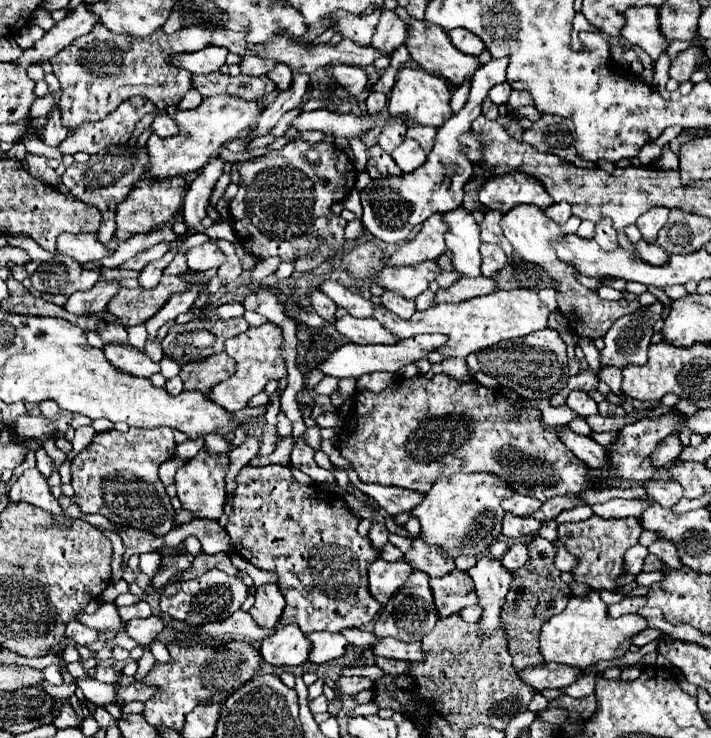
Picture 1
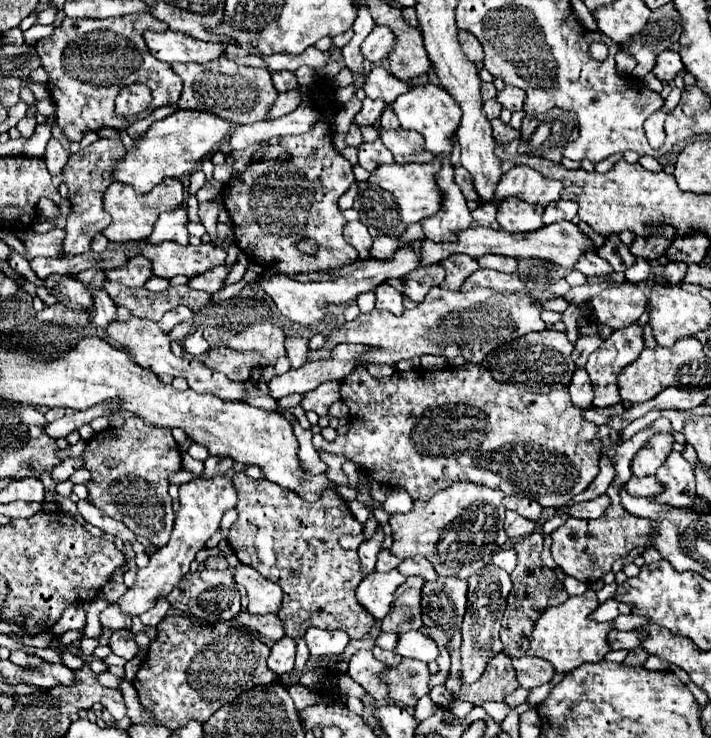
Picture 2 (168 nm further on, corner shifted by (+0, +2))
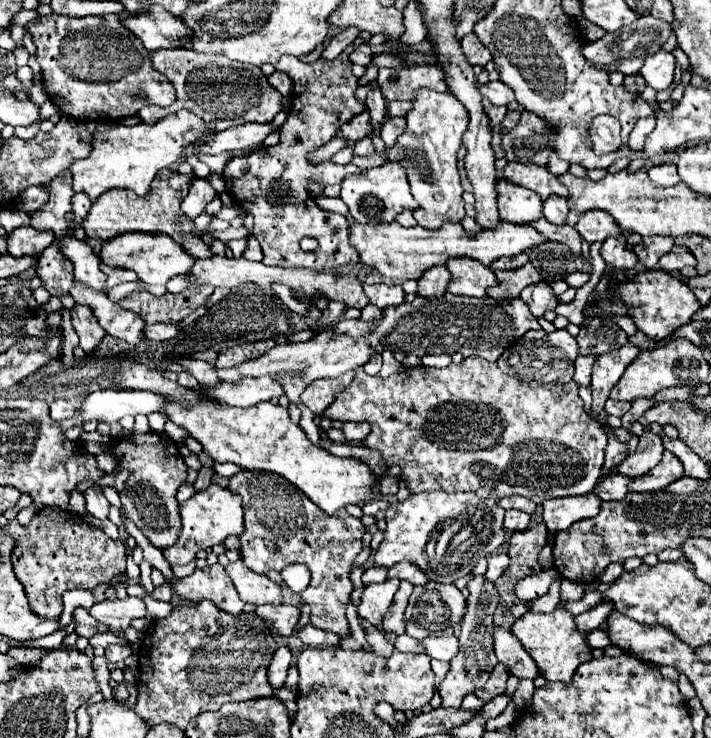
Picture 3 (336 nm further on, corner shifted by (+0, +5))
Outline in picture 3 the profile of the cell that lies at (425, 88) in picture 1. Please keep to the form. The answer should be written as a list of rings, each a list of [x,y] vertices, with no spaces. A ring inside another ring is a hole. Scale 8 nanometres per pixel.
[[[417,88],[413,94],[413,108],[405,116],[407,130],[387,152],[387,158],[391,162],[399,162],[407,170],[411,194],[419,202],[419,208],[413,212],[417,224],[427,230],[437,230],[445,222],[461,222],[465,216],[465,204],[461,198],[463,186],[459,182],[455,156],[461,146],[461,136],[467,128],[469,116],[465,106],[449,92]]]

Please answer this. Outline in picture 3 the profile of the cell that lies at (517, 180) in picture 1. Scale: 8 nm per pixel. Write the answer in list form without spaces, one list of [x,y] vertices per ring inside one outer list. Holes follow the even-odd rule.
[[[509,162],[503,170],[503,178],[511,184],[525,186],[541,196],[541,200],[547,200],[551,194],[557,196],[569,196],[569,190],[545,168],[537,164],[523,164],[523,162]]]

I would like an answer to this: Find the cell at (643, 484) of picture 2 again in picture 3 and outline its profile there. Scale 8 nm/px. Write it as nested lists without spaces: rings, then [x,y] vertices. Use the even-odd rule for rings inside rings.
[[[611,474],[607,478],[603,478],[597,486],[595,486],[595,494],[601,500],[621,500],[629,494],[629,482],[633,482],[633,478],[625,478],[621,474]]]

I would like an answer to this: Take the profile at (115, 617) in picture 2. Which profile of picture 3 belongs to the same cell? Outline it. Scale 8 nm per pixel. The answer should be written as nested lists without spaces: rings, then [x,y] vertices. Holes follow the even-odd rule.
[[[77,608],[77,610],[73,612],[73,618],[77,620],[77,628],[75,628],[77,636],[85,636],[85,638],[89,638],[91,634],[95,634],[95,628],[97,628],[99,632],[111,632],[111,634],[115,634],[115,636],[121,636],[119,632],[111,630],[111,628],[105,626],[103,622],[97,622],[85,608]]]

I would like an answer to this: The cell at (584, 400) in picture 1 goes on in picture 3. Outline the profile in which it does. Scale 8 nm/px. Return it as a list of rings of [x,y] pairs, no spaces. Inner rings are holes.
[[[579,356],[575,360],[575,376],[573,376],[573,382],[577,382],[577,386],[589,386],[593,362],[595,362],[595,356]]]

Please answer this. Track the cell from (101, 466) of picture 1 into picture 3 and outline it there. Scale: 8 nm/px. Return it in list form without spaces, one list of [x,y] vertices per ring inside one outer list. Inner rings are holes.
[[[165,432],[129,434],[113,438],[111,456],[121,470],[129,472],[125,488],[119,492],[123,504],[123,518],[131,520],[157,548],[169,548],[179,538],[181,518],[175,494],[187,478],[187,466],[177,450],[177,444]]]

